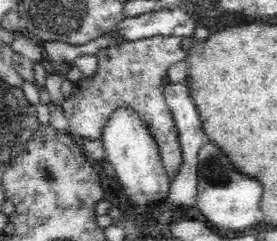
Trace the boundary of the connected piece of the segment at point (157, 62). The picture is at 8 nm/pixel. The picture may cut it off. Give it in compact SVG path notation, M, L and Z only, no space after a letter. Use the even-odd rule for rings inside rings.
M155 36L136 38L135 41L125 40L119 45L99 49L96 53L97 71L92 79L75 83L73 93L59 103L68 119L68 133L81 139L102 141L103 127L115 111L134 111L159 146L167 175L171 178L177 176L182 163L182 148L174 116L163 96L163 77L171 65L187 57L192 43L193 39L183 36Z

